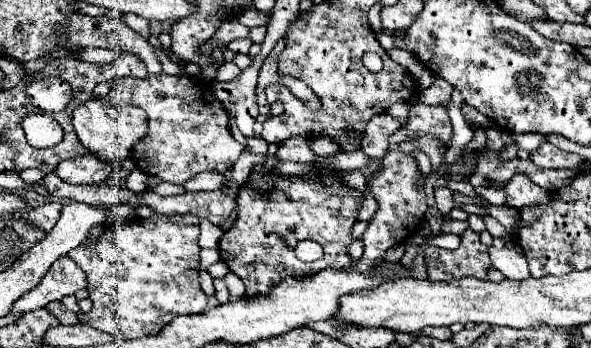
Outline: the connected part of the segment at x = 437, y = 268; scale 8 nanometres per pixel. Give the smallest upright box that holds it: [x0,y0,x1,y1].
[423,229,493,281]

